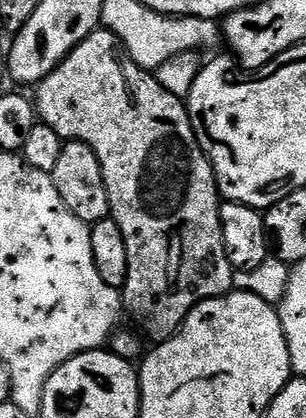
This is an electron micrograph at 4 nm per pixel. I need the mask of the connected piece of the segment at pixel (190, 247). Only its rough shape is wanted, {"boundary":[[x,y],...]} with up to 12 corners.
{"boundary":[[98,27],[34,93],[98,155],[127,316],[233,292],[187,104]]}

